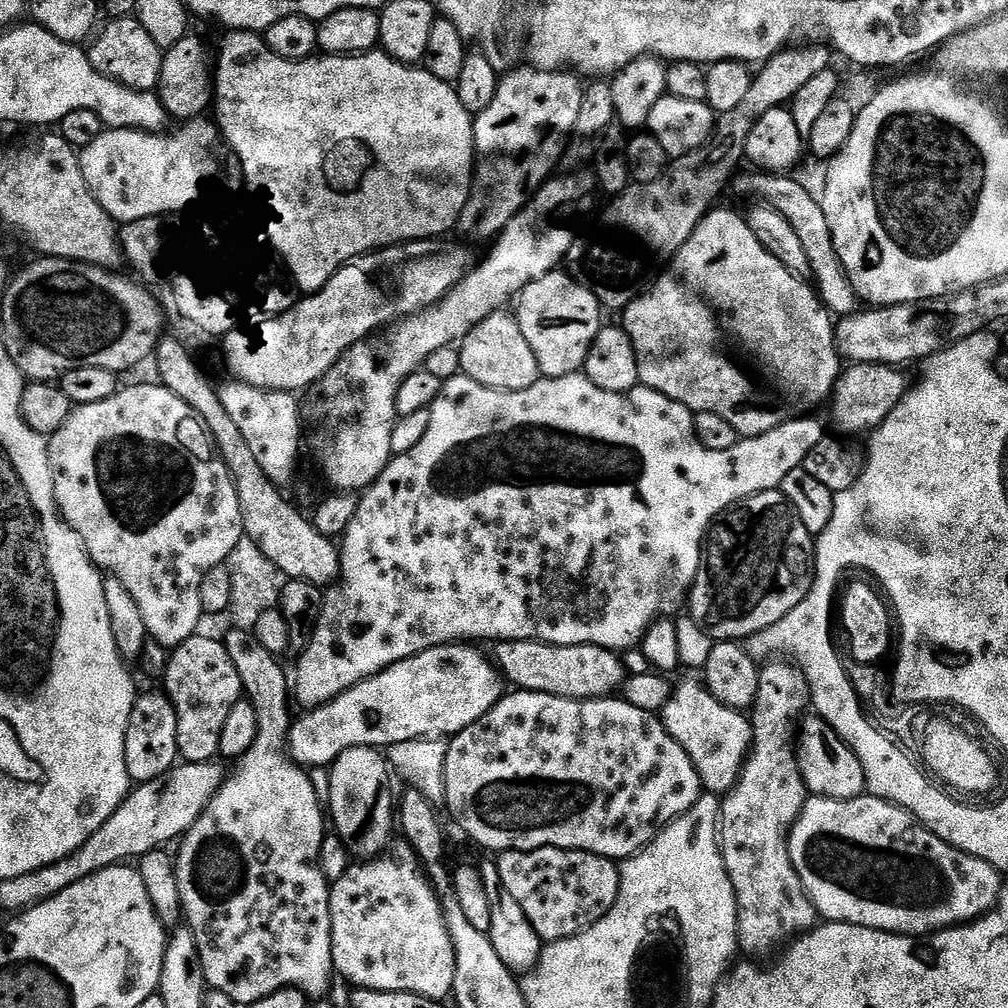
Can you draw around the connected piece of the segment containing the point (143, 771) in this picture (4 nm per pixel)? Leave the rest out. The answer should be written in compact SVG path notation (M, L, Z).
M160 692L137 695L136 705L130 714L130 726L126 730L128 777L137 785L167 777L181 759L176 705L171 695Z

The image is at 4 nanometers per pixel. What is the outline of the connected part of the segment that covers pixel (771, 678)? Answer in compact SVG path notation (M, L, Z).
M776 658L773 664L760 668L758 694L750 709L752 721L752 747L748 749L748 757L740 770L736 783L728 789L720 806L718 831L720 834L720 850L724 854L724 865L730 874L730 882L736 895L738 910L738 944L748 952L768 952L775 944L783 945L784 938L803 934L818 924L818 913L812 904L790 904L794 894L802 896L802 878L798 878L798 870L794 870L794 862L788 849L788 835L804 803L810 793L800 773L800 763L796 760L794 747L794 730L792 723L801 715L800 688L802 692L802 676L795 667L792 668L787 659Z

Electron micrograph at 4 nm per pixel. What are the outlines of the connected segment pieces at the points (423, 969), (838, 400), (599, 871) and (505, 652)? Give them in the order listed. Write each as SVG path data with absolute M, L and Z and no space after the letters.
M404 846L397 860L384 860L385 858L372 858L367 862L356 862L353 866L345 867L341 877L334 880L331 885L330 914L332 915L332 963L335 971L340 972L356 988L369 988L379 992L409 992L415 996L424 996L428 1000L443 1002L453 995L452 987L455 982L455 946L451 940L450 930L447 929L446 918L443 916L441 897L436 897L433 881L426 875L421 861L414 855L413 849Z
M852 364L845 367L830 397L832 424L840 431L837 433L865 432L868 434L879 428L910 387L910 381L900 372L903 371L891 364Z
M539 848L533 852L499 853L500 887L522 906L541 941L565 940L597 924L616 904L620 893L617 861L593 852L569 848Z
M540 640L500 642L495 645L495 648L495 663L498 665L499 671L506 677L507 683L516 690L545 692L546 694L554 694L571 700L599 700L615 693L612 691L615 688L617 691L626 679L624 661L611 648L599 648L593 644L558 646L557 644L543 644Z

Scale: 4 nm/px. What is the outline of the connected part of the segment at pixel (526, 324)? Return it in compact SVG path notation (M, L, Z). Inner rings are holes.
M557 270L530 282L515 297L514 315L518 326L522 326L522 335L526 337L526 343L530 350L534 350L534 358L540 367L541 377L562 378L563 376L575 376L583 369L586 358L590 354L590 346L594 346L594 338L598 338L602 327L600 312L602 305L594 293L586 290L582 285L573 280L567 271Z

